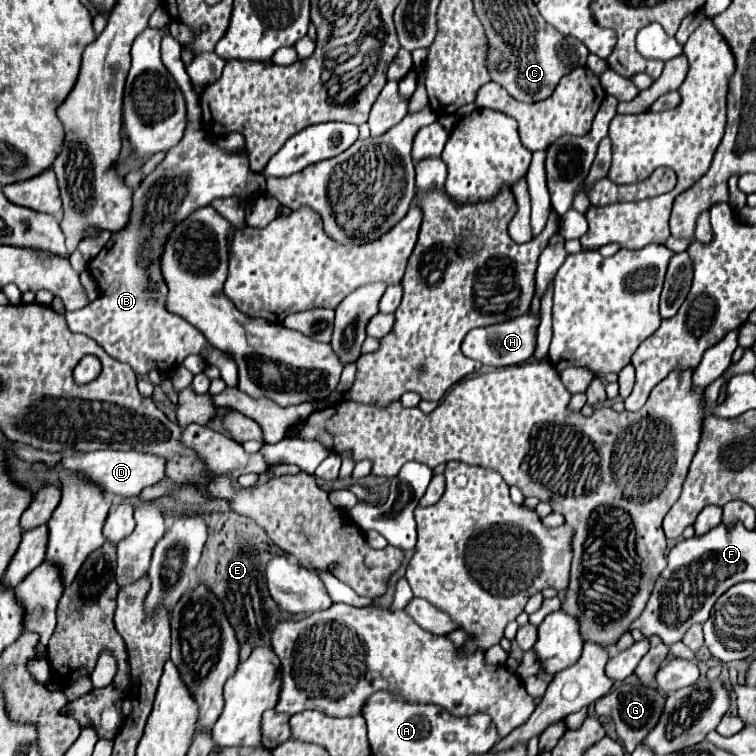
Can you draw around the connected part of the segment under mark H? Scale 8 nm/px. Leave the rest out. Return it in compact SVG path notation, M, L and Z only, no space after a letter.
M527 312L527 314L523 314L519 318L513 318L513 320L505 320L505 322L493 324L493 326L485 326L485 328L475 328L465 336L465 340L461 344L461 350L467 358L473 358L473 360L481 360L483 352L485 352L485 366L523 364L533 356L539 322L541 322L539 312Z

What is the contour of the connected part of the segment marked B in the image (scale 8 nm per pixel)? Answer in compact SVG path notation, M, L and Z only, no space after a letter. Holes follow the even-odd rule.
M163 34L161 38L161 58L187 98L185 136L135 190L127 230L113 234L99 256L89 262L89 272L99 286L99 298L81 310L65 312L65 318L73 332L93 338L111 358L127 362L137 374L147 374L151 368L175 368L189 354L199 354L205 362L221 368L221 376L229 388L237 388L237 364L227 358L227 354L213 348L195 326L165 310L167 286L159 270L159 250L163 250L165 236L173 226L191 212L211 204L215 198L257 196L265 192L265 178L251 172L247 150L227 152L205 139L200 99L193 92L181 62L181 44L171 34ZM151 208L157 208L157 212L151 214Z

